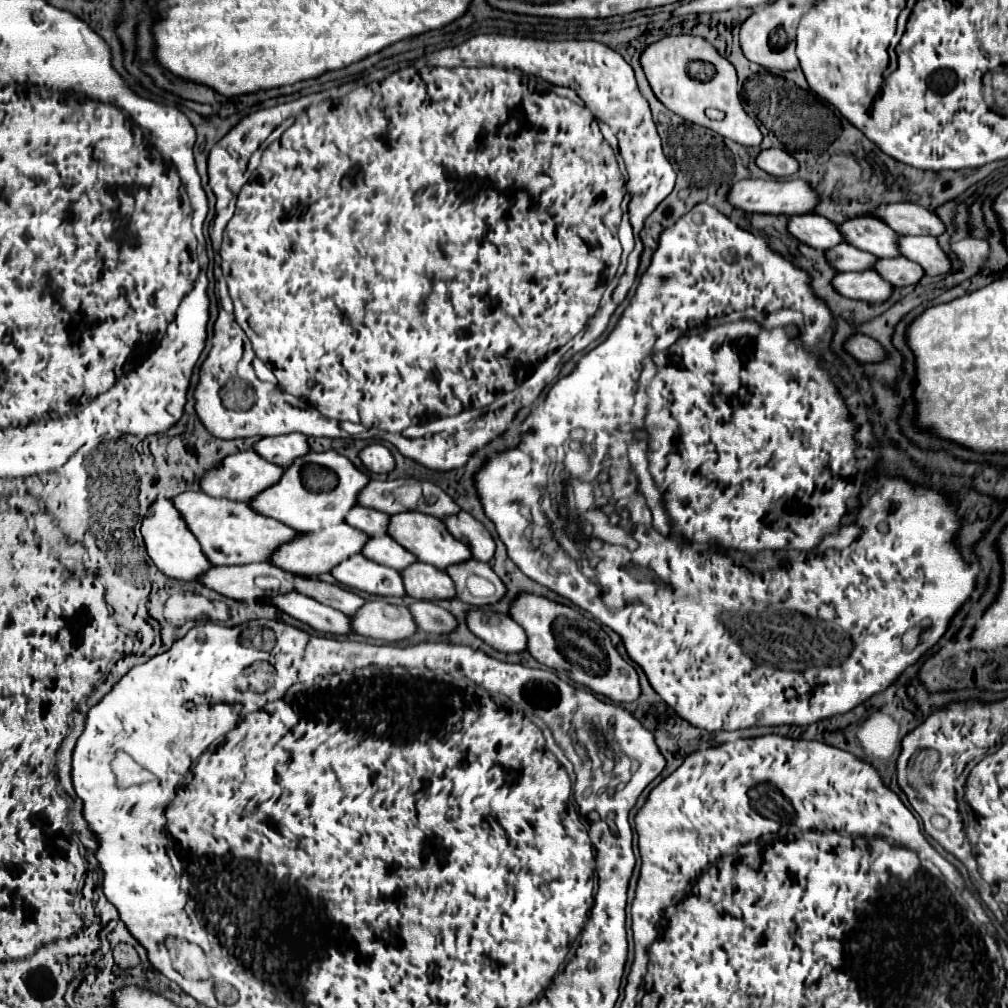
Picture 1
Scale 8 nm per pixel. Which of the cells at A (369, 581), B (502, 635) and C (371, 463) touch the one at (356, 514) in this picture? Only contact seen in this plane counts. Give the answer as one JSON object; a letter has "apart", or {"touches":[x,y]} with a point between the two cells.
{"A":"apart","B":"apart","C":"apart"}

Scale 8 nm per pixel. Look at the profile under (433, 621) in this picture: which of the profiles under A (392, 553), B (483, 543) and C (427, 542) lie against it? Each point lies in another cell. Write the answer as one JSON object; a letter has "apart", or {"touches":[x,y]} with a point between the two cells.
{"A":"apart","B":"apart","C":"apart"}

